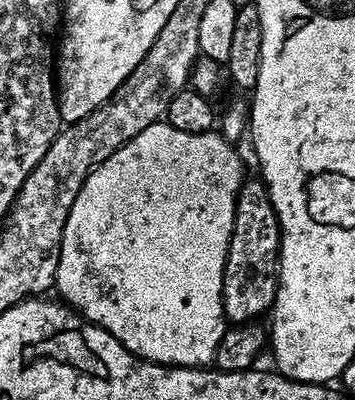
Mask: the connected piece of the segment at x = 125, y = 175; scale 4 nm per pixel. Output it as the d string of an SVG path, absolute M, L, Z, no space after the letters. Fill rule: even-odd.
M159 121L148 125L148 129L144 129L144 133L136 133L136 137L132 137L132 141L128 141L119 151L112 153L112 157L108 157L108 161L101 163L94 172L87 177L84 185L80 189L80 193L76 197L76 201L72 201L72 213L68 213L68 221L64 225L64 237L60 245L60 265L56 269L56 291L59 291L61 298L65 300L69 306L73 307L83 319L90 323L94 323L98 327L102 327L108 333L112 333L112 337L116 337L116 341L120 341L128 350L137 355L140 359L145 359L147 363L160 363L168 367L201 367L213 364L214 354L220 345L220 337L224 337L228 320L224 309L222 308L222 278L224 277L224 265L226 264L226 254L228 253L228 245L232 237L232 225L234 224L234 214L236 213L236 197L238 190L242 188L244 182L244 174L242 175L242 159L234 152L235 144L231 140L216 137L214 131L205 131L204 133L180 133L180 129L176 129L171 123Z

